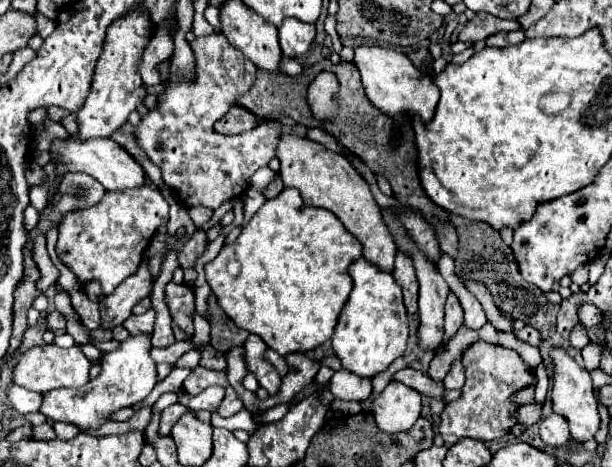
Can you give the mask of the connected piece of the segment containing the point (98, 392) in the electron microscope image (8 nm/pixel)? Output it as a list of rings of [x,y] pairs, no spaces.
[[[131,334],[119,348],[101,356],[101,374],[87,382],[83,390],[79,388],[61,388],[43,394],[43,402],[39,412],[45,414],[53,422],[69,422],[77,428],[97,428],[107,422],[107,416],[113,410],[133,406],[149,396],[153,386],[157,384],[157,370],[151,358],[151,334]]]

